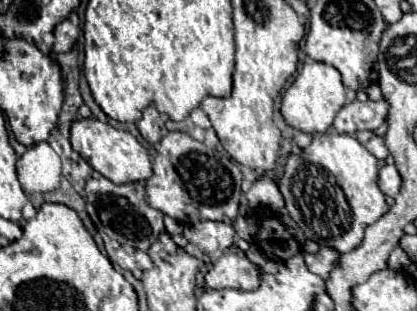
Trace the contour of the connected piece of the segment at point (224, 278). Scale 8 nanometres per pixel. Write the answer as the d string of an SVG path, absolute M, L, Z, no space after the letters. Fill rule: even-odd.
M239 253L221 255L205 275L209 289L243 289L253 291L259 287L259 269Z

